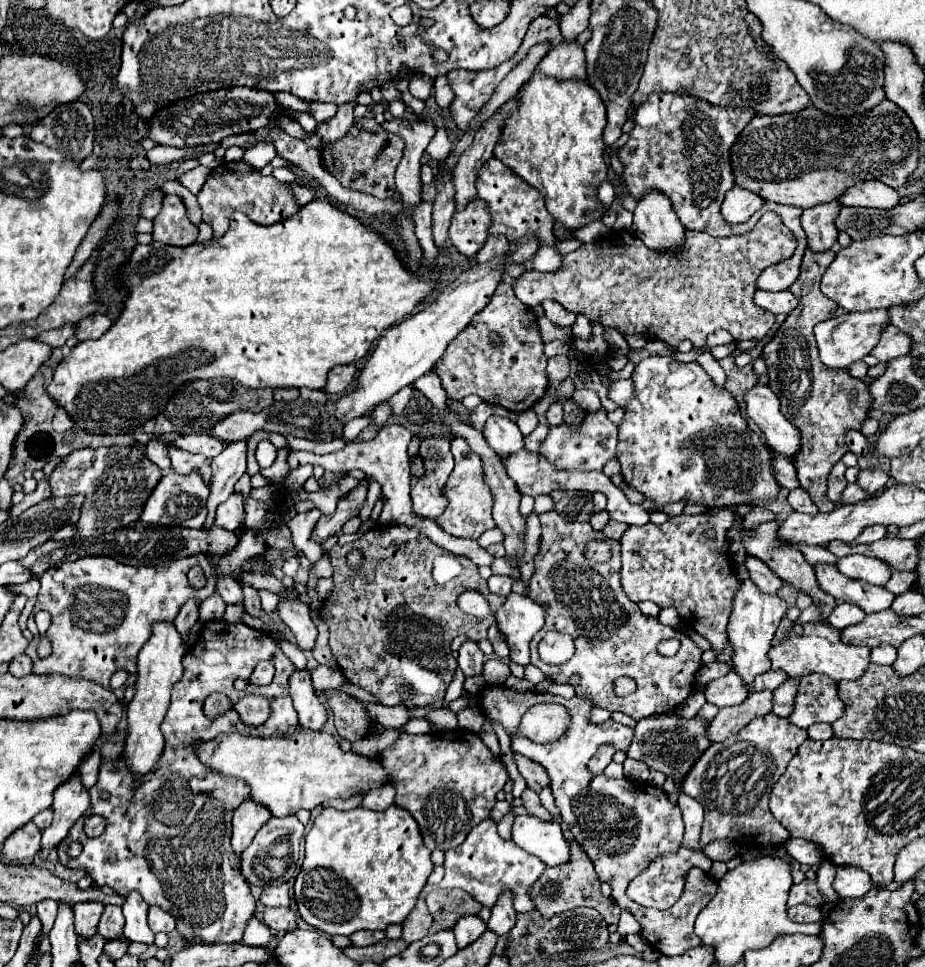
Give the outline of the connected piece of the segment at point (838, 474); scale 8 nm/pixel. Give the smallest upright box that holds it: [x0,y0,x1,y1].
[827,462,847,506]

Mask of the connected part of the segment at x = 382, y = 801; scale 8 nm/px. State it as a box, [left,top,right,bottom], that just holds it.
[363,784,395,810]

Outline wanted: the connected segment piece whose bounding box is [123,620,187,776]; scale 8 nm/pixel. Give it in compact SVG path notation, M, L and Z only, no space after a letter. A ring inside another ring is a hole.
M155 622L151 626L151 638L145 642L145 646L141 648L139 656L137 656L137 672L139 678L135 682L135 698L129 702L127 706L127 744L125 744L125 760L129 764L129 768L135 772L135 776L143 776L147 774L159 760L161 752L163 752L163 734L159 730L159 724L163 722L167 708L169 708L169 696L171 696L171 688L175 684L175 680L179 680L179 676L183 676L183 666L181 666L181 658L185 656L187 648L185 642L181 638L181 634L177 632L173 622Z

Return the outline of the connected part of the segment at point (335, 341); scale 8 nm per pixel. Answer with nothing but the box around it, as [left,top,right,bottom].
[47,200,439,434]

